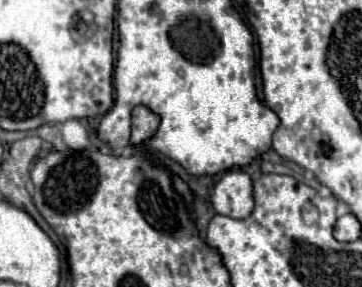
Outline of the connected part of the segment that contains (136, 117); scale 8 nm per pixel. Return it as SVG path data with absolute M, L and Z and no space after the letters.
M139 105L133 109L133 131L131 131L131 145L145 143L159 125L159 117L153 115L147 107Z

